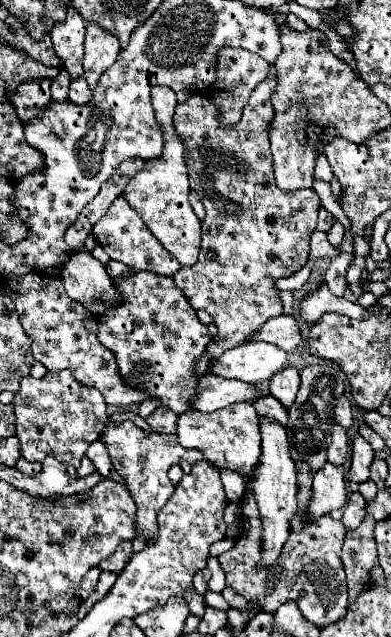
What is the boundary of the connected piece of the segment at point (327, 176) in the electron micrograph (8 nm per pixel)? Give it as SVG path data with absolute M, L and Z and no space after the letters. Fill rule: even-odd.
M319 156L319 160L317 160L315 178L317 178L317 180L325 180L325 182L331 182L331 178L333 178L333 172L331 172L329 162L327 162L325 156Z

